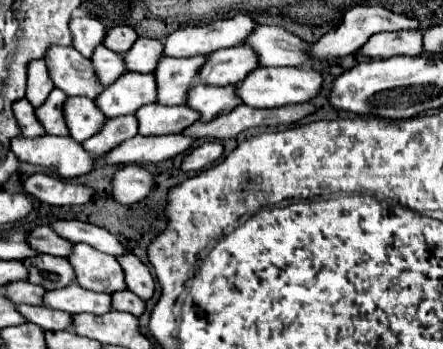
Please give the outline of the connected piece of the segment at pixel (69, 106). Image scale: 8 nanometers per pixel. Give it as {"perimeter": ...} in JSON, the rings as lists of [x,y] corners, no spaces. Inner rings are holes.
{"perimeter":[[[69,97],[65,103],[65,121],[69,127],[69,133],[75,141],[83,143],[87,137],[93,137],[103,127],[103,113],[99,113],[99,107],[87,99],[87,97]]]}

